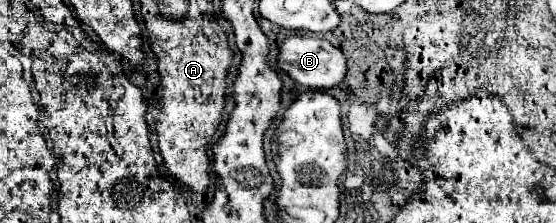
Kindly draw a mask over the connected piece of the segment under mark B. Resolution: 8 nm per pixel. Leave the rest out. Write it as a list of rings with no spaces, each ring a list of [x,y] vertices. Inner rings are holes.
[[[288,36],[280,46],[280,54],[278,54],[278,68],[284,70],[292,80],[296,80],[298,84],[306,86],[306,88],[316,88],[316,90],[328,90],[328,88],[336,88],[344,82],[348,66],[346,66],[346,56],[342,54],[342,50],[338,50],[336,46],[332,46],[328,40],[324,38],[316,38],[316,36]]]

